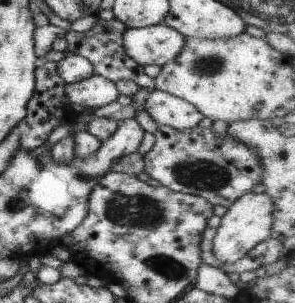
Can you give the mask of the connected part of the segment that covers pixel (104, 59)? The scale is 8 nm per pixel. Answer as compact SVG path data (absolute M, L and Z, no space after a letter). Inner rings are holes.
M95 20L95 24L81 32L81 52L89 52L89 62L93 62L93 68L95 68L95 75L103 76L105 80L111 80L115 83L117 80L131 80L137 84L137 87L146 88L151 91L155 89L153 86L153 79L148 78L143 73L143 68L133 60L128 58L123 49L123 34L126 32L126 27L123 22L119 20Z

